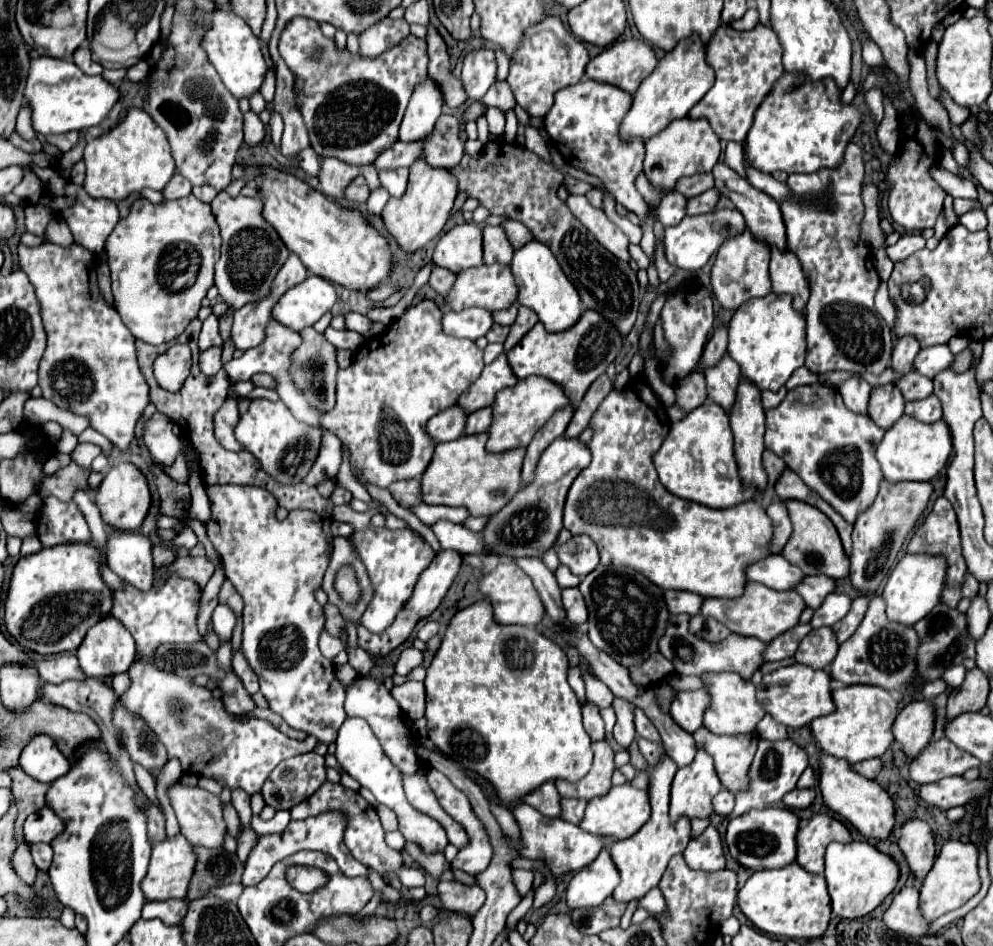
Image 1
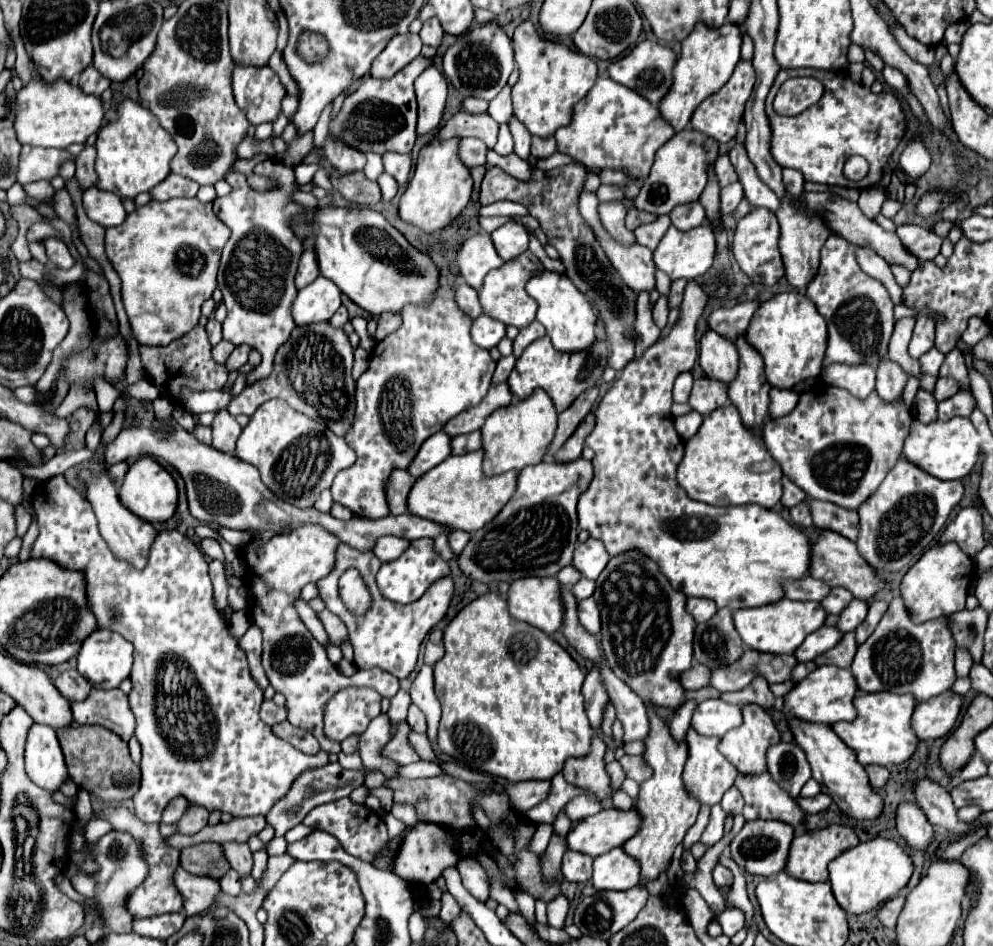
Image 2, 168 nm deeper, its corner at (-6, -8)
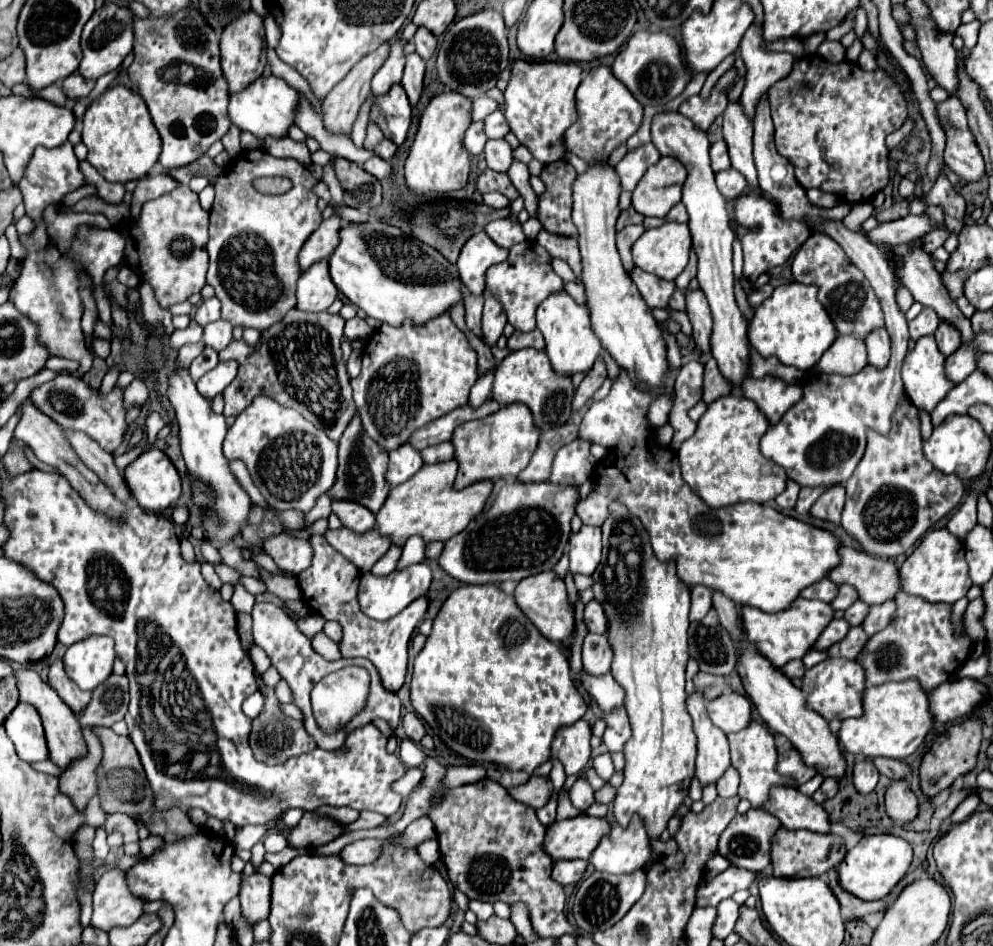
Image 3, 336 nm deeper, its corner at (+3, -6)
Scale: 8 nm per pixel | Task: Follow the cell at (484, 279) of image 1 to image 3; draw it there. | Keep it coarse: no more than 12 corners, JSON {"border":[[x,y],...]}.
{"border":[[536,241],[514,245],[486,271],[486,291],[518,331],[564,289]]}

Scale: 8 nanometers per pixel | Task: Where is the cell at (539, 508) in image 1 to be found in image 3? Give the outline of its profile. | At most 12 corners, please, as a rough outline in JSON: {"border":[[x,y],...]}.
{"border":[[496,479],[438,559],[476,585],[550,571],[578,489]]}

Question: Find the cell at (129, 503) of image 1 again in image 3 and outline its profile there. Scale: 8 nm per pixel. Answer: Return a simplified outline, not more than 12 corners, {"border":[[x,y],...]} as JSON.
{"border":[[158,449],[124,469],[138,505],[154,513],[182,493],[176,467]]}

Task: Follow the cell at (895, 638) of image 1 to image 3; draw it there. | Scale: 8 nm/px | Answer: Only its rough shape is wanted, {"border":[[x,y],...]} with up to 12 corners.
{"border":[[898,593],[856,657],[866,687],[952,679],[972,641],[952,605]]}

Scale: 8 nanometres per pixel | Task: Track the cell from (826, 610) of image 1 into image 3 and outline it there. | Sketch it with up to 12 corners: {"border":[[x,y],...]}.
{"border":[[856,601],[844,611],[850,625],[860,625],[868,605]]}

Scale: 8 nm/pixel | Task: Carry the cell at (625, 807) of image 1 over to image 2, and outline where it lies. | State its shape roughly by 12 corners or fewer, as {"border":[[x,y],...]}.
{"border":[[635,809],[581,819],[567,849],[599,857],[639,829]]}

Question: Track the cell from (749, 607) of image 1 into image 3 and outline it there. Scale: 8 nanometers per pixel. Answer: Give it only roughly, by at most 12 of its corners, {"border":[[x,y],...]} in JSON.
{"border":[[798,597],[776,613],[742,607],[746,639],[774,667],[812,647],[832,607]]}

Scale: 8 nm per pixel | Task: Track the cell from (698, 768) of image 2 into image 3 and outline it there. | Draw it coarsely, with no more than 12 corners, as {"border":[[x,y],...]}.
{"border":[[700,691],[686,699],[698,737],[696,779],[716,783],[730,767],[728,739]]}

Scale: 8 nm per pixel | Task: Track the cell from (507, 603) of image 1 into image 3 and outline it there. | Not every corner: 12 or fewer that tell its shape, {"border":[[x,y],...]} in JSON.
{"border":[[554,571],[516,585],[514,601],[538,631],[568,639],[574,617]]}

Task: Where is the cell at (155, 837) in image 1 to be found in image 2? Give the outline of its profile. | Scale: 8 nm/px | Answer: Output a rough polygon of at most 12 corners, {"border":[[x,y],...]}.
{"border":[[91,689],[71,703],[79,725],[101,725],[123,741],[135,731],[129,695]]}

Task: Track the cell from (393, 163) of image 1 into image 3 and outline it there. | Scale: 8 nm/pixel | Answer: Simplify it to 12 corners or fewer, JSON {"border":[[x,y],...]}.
{"border":[[502,111],[484,119],[484,135],[502,139],[508,133]]}

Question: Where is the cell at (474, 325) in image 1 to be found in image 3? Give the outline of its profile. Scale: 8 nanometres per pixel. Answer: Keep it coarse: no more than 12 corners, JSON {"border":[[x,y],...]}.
{"border":[[492,297],[484,303],[482,341],[494,347],[506,325]]}

